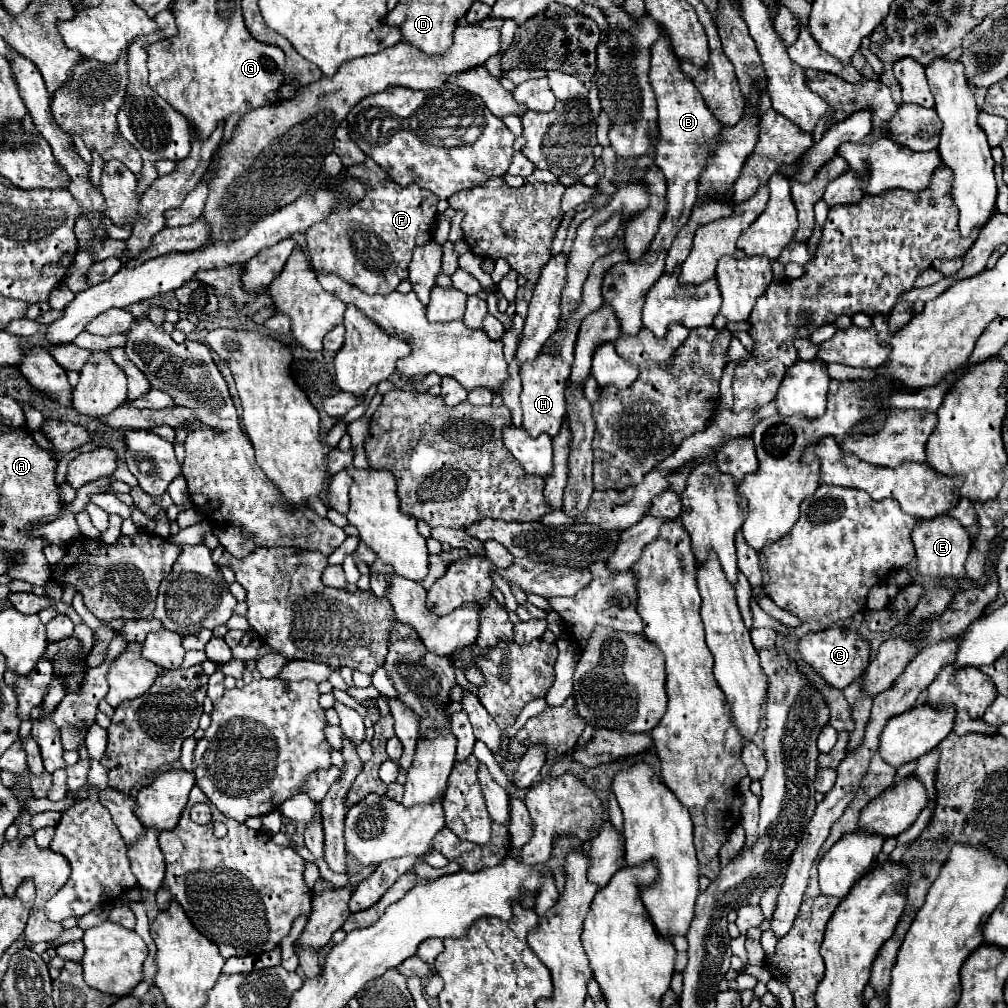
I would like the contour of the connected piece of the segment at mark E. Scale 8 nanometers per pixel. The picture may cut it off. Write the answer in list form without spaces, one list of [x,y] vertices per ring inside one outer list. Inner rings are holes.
[[[939,515],[937,519],[929,519],[929,521],[921,519],[917,521],[911,539],[917,551],[919,573],[929,577],[963,577],[963,565],[971,549],[971,537],[957,519],[949,515]]]

